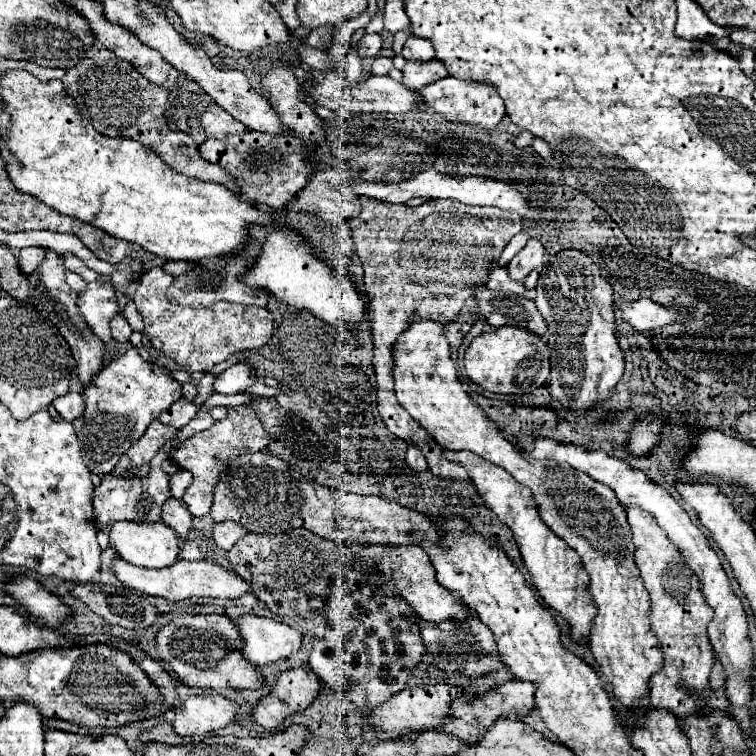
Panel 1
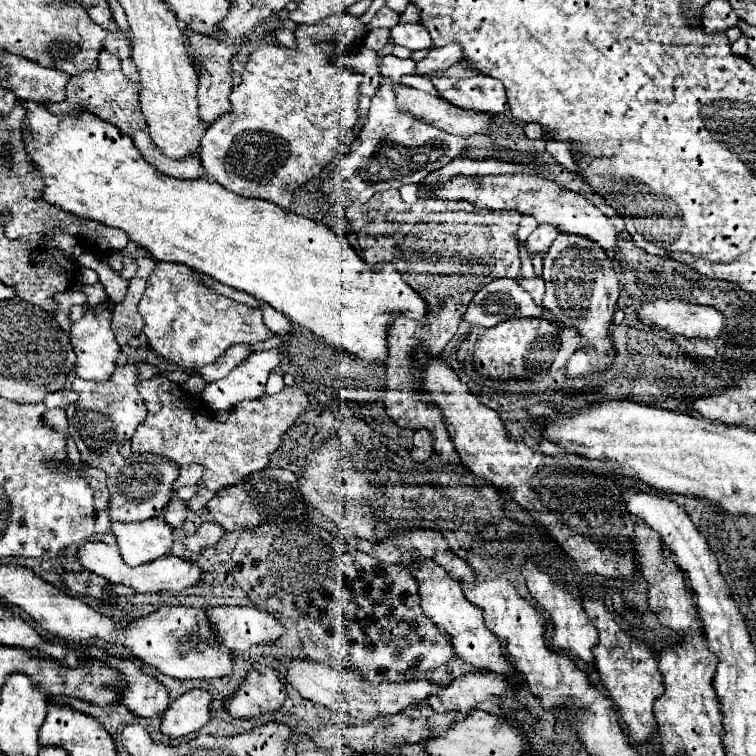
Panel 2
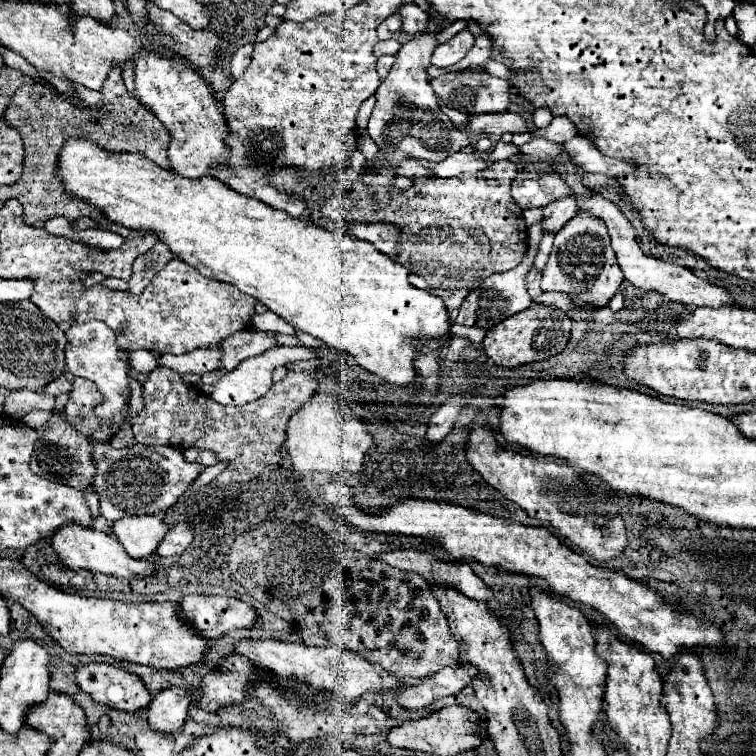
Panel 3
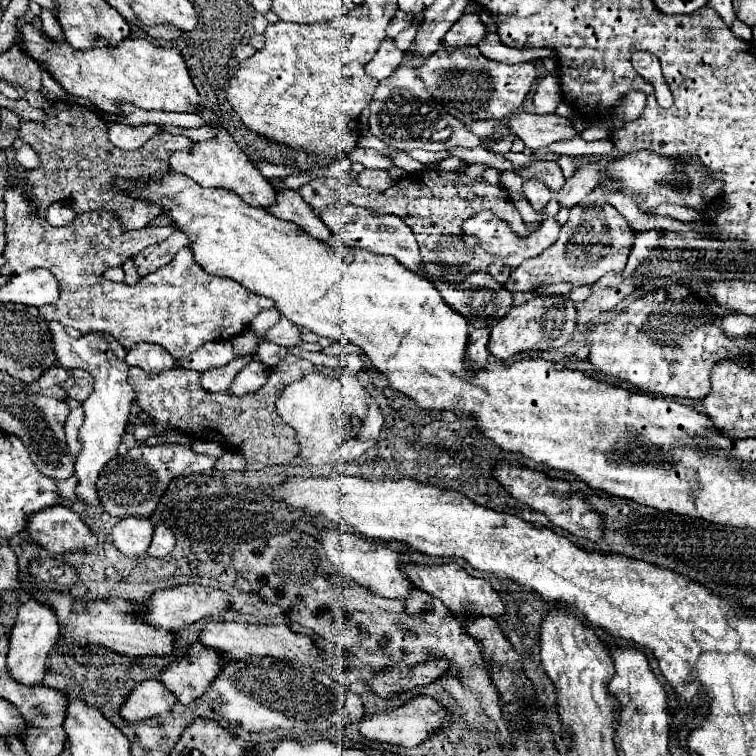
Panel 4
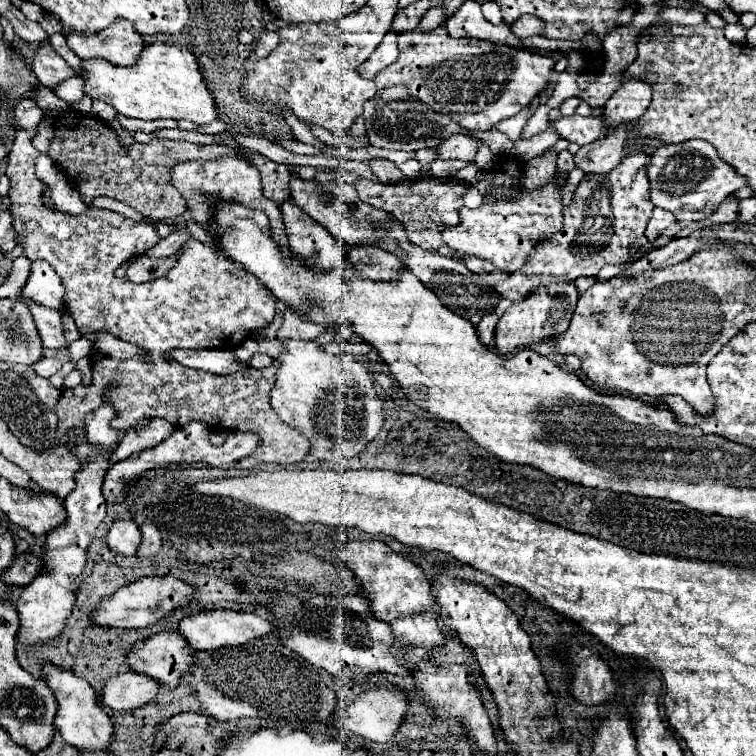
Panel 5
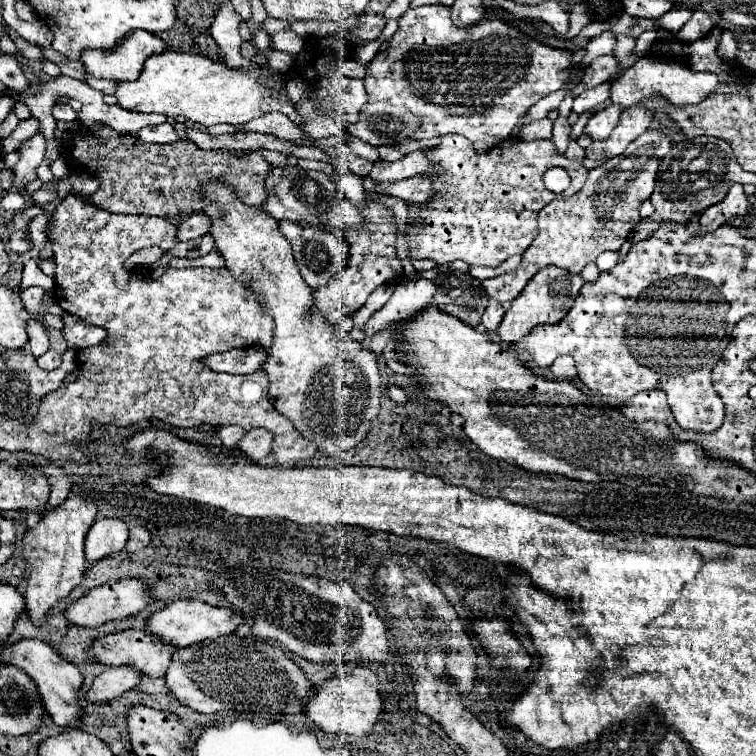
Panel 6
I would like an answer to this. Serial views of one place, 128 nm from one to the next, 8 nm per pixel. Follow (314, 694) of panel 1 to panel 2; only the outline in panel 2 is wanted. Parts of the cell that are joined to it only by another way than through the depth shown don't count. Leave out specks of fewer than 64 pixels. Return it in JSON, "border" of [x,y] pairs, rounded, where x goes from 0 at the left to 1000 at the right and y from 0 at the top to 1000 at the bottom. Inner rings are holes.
{"border":[[[339,876],[315,918],[299,923],[299,937],[310,950],[339,950],[368,942],[381,915],[370,892],[349,876]]]}

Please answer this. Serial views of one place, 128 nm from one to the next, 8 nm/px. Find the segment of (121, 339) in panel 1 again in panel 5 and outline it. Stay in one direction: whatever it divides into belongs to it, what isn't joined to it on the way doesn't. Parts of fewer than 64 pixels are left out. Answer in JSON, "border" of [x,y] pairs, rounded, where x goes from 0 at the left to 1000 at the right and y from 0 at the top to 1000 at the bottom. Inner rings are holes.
{"border":[[[235,302],[235,304],[228,307],[225,312],[214,315],[204,328],[193,331],[190,339],[196,339],[196,341],[222,341],[222,339],[233,336],[233,333],[251,317],[251,312],[254,312],[251,304],[246,304],[246,302]]]}

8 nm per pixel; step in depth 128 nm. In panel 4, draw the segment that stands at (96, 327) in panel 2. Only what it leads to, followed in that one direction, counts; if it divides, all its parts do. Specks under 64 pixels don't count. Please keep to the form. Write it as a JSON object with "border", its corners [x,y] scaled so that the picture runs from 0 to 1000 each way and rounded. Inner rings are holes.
{"border":[[[63,426],[66,439],[71,447],[71,466],[77,474],[77,481],[85,481],[90,489],[106,487],[119,492],[124,500],[124,519],[119,526],[108,534],[111,537],[111,561],[103,571],[103,579],[108,585],[108,595],[101,606],[101,630],[106,635],[101,653],[108,659],[108,664],[116,669],[116,680],[127,683],[132,677],[132,661],[127,653],[127,635],[132,622],[156,601],[156,587],[161,582],[164,566],[169,561],[169,550],[175,545],[175,532],[177,532],[177,516],[167,503],[169,481],[148,466],[146,455],[138,447],[138,439],[119,439],[106,447],[93,447],[85,439],[82,429]]]}

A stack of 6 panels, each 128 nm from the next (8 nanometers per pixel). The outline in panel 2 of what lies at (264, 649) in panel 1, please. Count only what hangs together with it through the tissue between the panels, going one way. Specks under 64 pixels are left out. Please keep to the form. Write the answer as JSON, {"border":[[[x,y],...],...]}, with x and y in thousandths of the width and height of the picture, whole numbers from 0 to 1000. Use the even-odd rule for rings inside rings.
{"border":[[[275,804],[272,812],[280,820],[280,831],[291,852],[312,862],[323,862],[331,854],[365,852],[365,847],[378,836],[360,812],[339,804]]]}

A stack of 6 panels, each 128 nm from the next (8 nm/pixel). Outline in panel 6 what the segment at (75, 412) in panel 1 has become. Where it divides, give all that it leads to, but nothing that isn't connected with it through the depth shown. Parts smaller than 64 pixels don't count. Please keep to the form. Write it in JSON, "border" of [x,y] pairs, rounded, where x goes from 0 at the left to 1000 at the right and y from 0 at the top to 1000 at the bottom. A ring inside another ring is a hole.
{"border":[[[63,463],[53,474],[48,474],[48,479],[50,479],[50,484],[56,489],[74,489],[79,484],[79,479],[82,479],[82,471],[77,466],[71,466],[71,463]]]}

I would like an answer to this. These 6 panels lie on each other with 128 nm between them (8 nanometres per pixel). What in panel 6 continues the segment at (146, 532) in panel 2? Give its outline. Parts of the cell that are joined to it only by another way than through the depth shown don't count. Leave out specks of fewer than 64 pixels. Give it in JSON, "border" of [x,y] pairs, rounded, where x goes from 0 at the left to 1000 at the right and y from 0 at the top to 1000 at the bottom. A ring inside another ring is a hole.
{"border":[[[148,685],[127,688],[114,709],[114,741],[122,746],[140,735],[159,733],[169,717],[169,709],[172,704],[164,690]]]}

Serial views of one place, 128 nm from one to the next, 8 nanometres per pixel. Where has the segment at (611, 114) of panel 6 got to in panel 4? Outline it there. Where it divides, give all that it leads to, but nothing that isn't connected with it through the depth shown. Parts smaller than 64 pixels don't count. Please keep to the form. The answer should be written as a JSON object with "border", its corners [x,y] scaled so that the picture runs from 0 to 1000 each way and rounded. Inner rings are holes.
{"border":[[[683,148],[669,159],[669,169],[685,183],[690,183],[690,188],[704,198],[720,196],[735,185],[754,185],[762,177],[754,159],[735,151],[714,153]]]}

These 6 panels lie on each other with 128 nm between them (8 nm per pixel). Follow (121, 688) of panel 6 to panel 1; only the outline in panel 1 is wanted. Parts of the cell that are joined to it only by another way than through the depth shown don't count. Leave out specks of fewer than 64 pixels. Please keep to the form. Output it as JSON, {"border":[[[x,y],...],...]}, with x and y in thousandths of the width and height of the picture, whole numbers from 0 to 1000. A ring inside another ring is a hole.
{"border":[[[251,921],[230,939],[228,960],[238,974],[267,974],[310,955],[315,937],[296,921]]]}

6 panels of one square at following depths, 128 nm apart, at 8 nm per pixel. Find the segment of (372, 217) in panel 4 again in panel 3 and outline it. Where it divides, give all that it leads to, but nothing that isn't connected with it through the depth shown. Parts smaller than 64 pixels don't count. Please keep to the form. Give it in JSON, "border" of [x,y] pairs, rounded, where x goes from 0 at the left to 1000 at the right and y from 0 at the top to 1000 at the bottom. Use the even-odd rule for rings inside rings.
{"border":[[[458,296],[458,304],[468,310],[476,317],[484,317],[497,325],[497,331],[521,339],[524,333],[524,312],[526,312],[526,299],[519,302],[519,296]]]}

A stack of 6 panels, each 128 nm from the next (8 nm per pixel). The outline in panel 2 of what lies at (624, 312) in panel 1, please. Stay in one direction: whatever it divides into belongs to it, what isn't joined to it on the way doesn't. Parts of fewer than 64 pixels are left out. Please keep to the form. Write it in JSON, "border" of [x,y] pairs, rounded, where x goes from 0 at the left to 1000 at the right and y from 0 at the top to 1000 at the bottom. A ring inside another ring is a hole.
{"border":[[[865,397],[849,399],[841,410],[844,423],[873,439],[902,442],[907,447],[944,447],[958,434],[958,415],[939,405],[913,402],[907,397]]]}

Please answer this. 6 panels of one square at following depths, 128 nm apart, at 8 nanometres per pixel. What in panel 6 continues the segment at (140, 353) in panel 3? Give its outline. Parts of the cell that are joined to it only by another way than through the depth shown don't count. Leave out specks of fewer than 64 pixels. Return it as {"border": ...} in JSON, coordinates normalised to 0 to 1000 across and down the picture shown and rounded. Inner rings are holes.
{"border":[[[85,415],[82,421],[85,421],[82,442],[85,442],[85,447],[95,463],[108,463],[108,460],[140,455],[143,439],[138,434],[111,429],[106,421],[93,418],[93,415]],[[317,460],[317,463],[302,463],[302,466],[286,466],[270,471],[265,479],[275,484],[283,492],[299,492],[299,495],[333,495],[344,489],[347,479],[352,476],[352,466],[341,460]]]}

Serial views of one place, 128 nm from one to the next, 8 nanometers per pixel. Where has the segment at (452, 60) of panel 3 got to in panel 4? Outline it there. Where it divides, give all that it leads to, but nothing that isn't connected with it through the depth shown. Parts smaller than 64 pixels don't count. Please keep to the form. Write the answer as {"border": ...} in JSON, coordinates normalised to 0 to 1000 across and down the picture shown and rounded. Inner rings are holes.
{"border":[[[611,19],[611,24],[587,48],[587,61],[593,66],[611,61],[630,61],[643,48],[632,19]]]}

